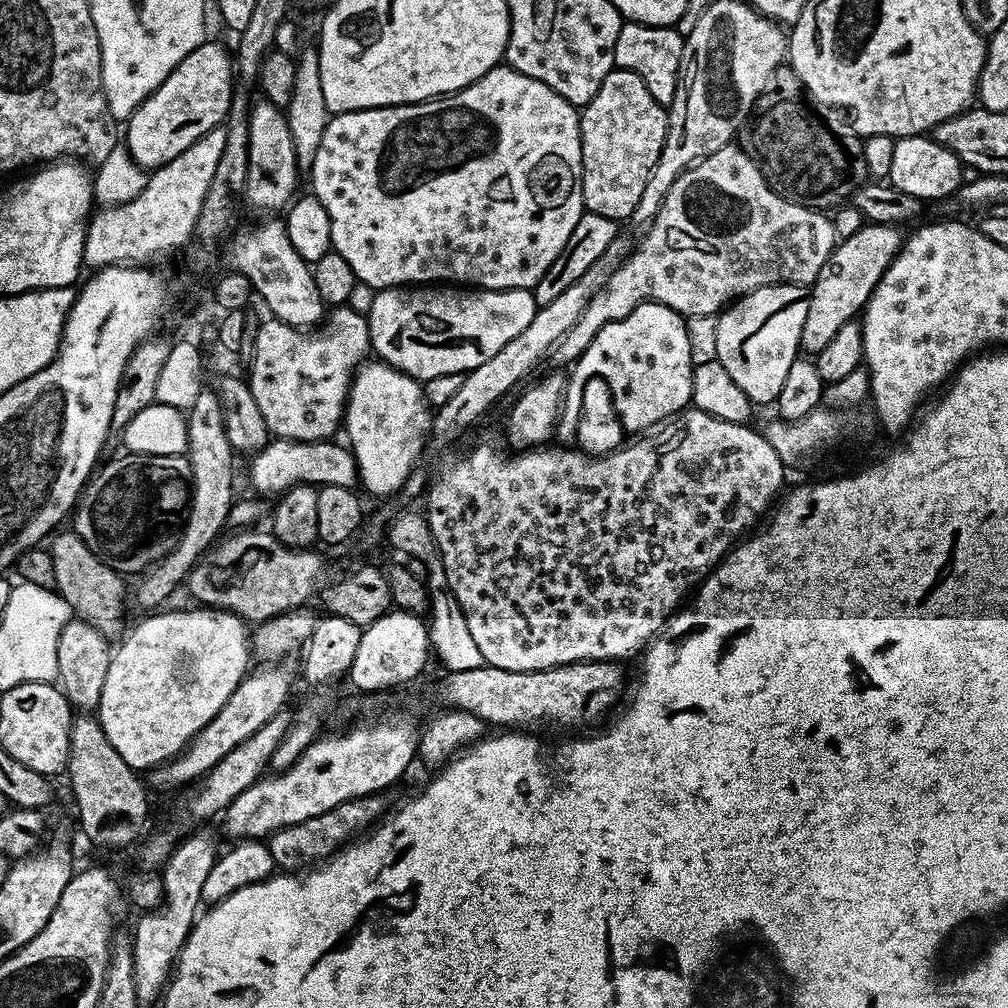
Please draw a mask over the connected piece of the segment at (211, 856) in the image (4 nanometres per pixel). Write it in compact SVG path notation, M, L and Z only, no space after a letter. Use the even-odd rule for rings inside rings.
M196 832L183 840L184 837L173 847L162 865L163 904L139 917L141 920L136 924L136 938L130 942L134 958L134 986L141 1006L155 1005L163 997L174 965L184 949L184 941L192 933L192 925L198 919L196 907L200 908L202 904L202 886L218 857L216 840L208 832Z

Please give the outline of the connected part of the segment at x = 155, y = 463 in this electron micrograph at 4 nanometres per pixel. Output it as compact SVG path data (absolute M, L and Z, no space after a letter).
M184 454L122 456L104 469L101 467L85 484L74 509L74 531L94 555L116 572L140 574L172 553L184 533L184 521L192 503L192 467Z

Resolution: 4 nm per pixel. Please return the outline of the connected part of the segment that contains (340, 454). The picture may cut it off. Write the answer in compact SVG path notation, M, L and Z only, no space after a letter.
M273 439L261 452L255 453L251 457L252 465L248 468L248 480L252 483L252 488L261 497L272 496L279 497L280 493L288 488L294 487L295 484L311 484L313 486L342 486L343 488L352 488L358 480L358 469L356 467L356 457L343 443L332 444L331 439L326 440L281 440Z

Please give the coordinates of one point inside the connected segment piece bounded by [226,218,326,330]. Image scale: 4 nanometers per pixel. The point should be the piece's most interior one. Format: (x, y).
(281, 277)

